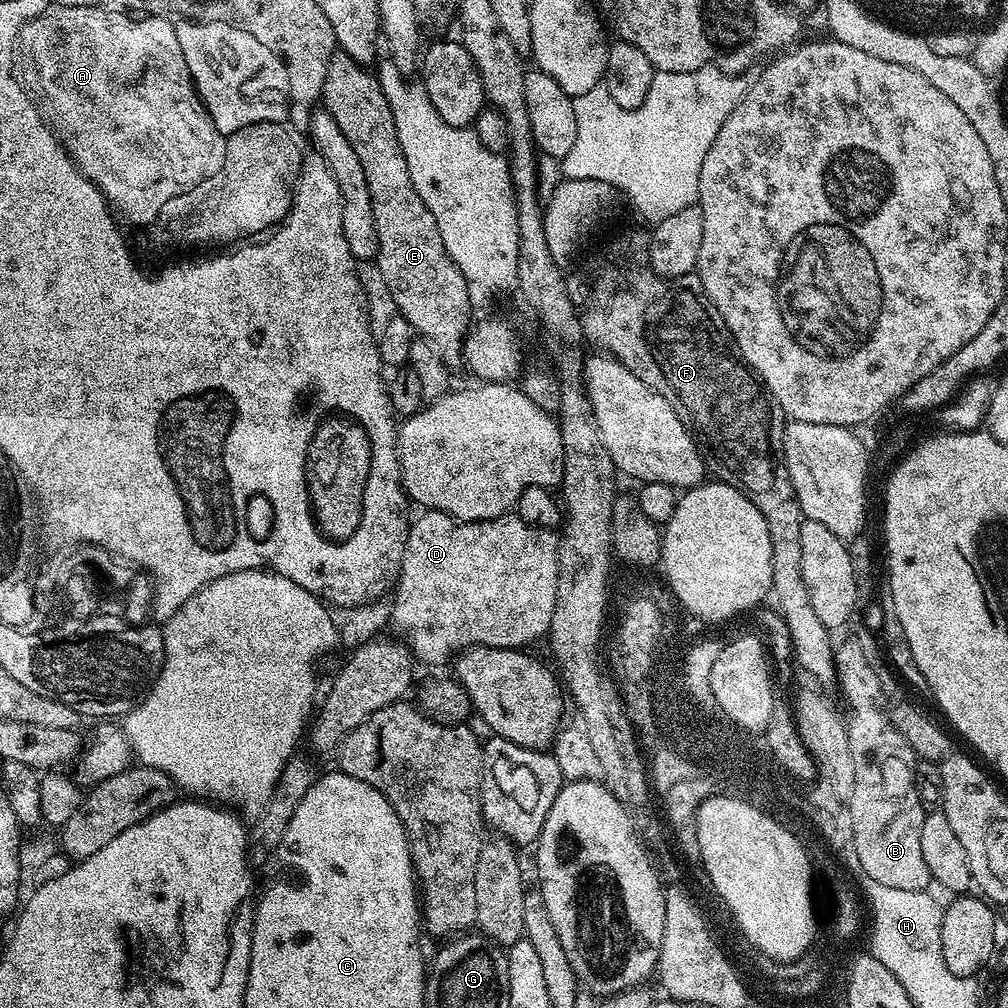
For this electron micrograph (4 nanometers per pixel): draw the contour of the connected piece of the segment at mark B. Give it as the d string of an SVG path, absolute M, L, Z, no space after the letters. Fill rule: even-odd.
M870 706L870 752L868 768L864 768L864 780L854 780L854 794L850 794L847 810L855 816L857 848L864 867L876 879L897 888L925 891L933 883L929 867L922 858L922 822L926 807L920 801L921 790L915 780L917 756L911 744L892 723L887 711Z

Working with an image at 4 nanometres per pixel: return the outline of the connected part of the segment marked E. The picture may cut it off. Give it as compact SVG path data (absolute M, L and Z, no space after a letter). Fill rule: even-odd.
M338 50L330 58L330 66L326 70L322 108L332 115L334 122L338 122L342 134L346 134L350 147L354 149L358 162L362 162L366 186L370 189L370 206L374 206L374 226L378 226L378 254L375 264L380 267L382 277L393 295L397 313L404 316L406 322L410 322L417 337L429 340L449 369L456 370L462 364L464 337L474 320L474 305L470 302L468 283L466 278L462 278L462 270L454 266L450 254L446 254L446 246L442 246L442 234L438 234L438 222L434 222L434 214L426 210L426 202L418 198L418 190L414 190L414 182L410 182L406 154L402 154L402 146L398 146L394 114L390 114L390 102L386 102L382 86L365 65L354 62L350 54Z

